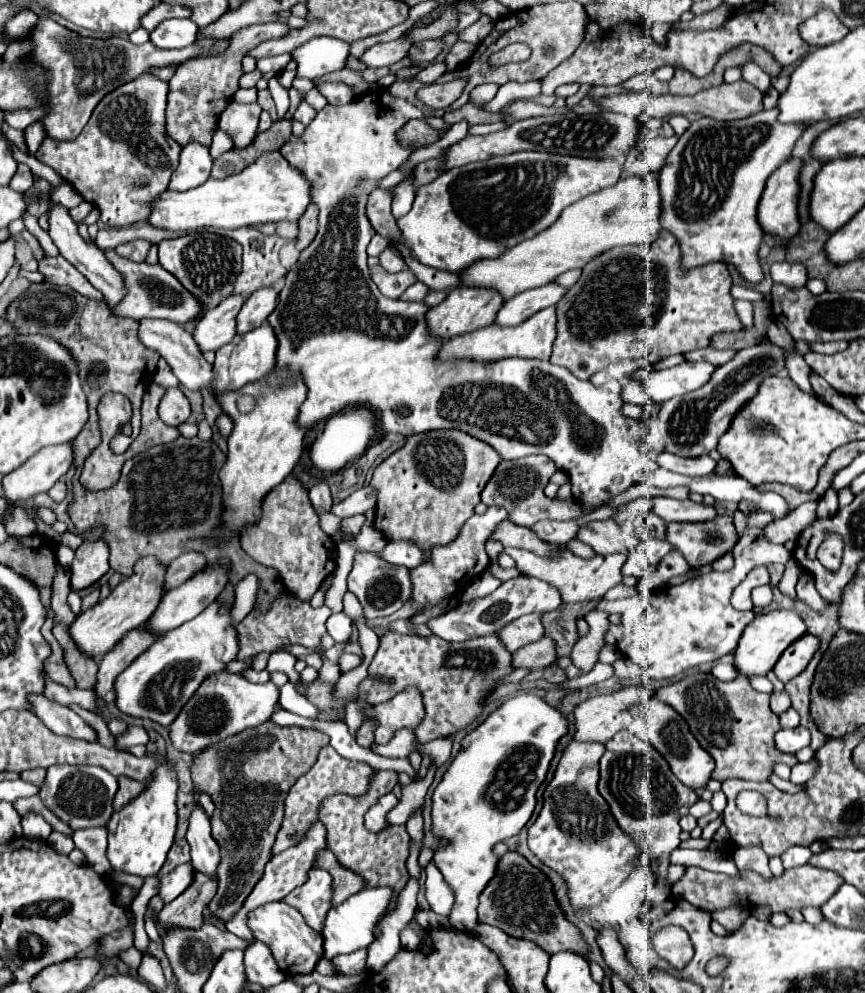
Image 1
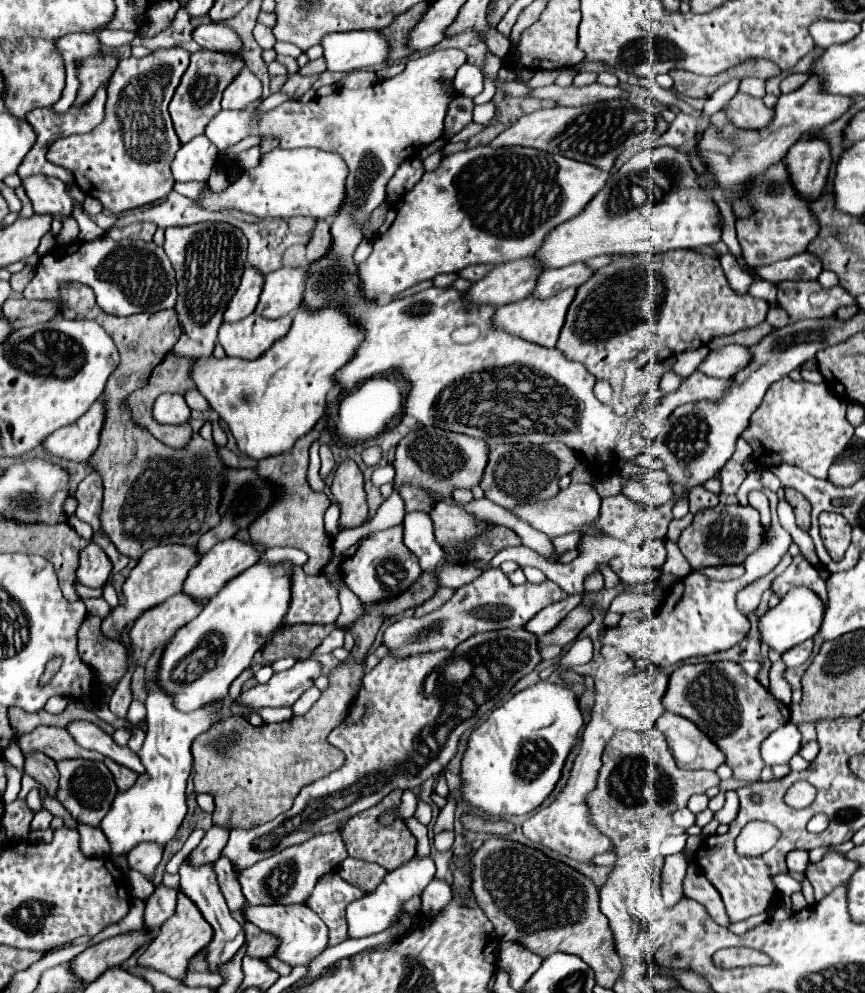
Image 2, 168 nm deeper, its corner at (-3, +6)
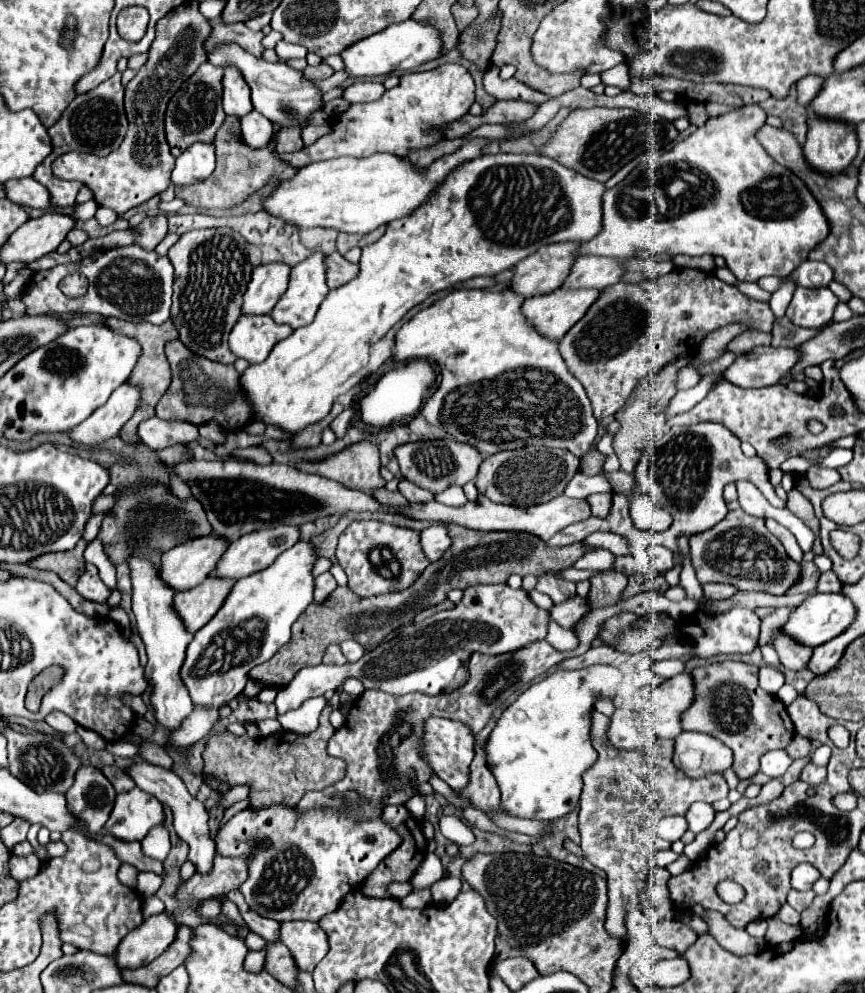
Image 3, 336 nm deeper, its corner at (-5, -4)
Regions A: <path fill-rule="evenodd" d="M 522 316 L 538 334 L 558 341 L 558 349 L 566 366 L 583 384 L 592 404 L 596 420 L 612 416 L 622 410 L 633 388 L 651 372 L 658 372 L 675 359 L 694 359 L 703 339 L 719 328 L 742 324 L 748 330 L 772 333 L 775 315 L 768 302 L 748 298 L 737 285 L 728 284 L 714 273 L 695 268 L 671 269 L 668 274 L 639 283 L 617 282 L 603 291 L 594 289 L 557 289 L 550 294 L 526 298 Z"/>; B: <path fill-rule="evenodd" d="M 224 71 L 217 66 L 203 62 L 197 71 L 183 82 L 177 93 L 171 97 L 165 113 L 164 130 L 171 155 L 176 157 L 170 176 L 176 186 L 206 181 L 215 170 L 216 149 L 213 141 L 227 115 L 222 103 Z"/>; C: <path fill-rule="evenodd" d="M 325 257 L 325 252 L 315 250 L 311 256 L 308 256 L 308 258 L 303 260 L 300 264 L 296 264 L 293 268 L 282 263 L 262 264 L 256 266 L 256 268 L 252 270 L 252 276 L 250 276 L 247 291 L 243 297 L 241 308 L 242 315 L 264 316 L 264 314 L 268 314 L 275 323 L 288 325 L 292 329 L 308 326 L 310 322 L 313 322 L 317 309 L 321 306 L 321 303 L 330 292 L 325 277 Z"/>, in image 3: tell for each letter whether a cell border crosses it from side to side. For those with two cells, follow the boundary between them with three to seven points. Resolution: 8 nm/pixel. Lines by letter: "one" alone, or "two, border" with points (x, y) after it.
A: two, border (600, 291), (583, 315), (559, 341)
B: two, border (212, 143), (196, 141), (176, 157)
C: two, border (291, 268), (287, 288), (274, 304), (270, 314)

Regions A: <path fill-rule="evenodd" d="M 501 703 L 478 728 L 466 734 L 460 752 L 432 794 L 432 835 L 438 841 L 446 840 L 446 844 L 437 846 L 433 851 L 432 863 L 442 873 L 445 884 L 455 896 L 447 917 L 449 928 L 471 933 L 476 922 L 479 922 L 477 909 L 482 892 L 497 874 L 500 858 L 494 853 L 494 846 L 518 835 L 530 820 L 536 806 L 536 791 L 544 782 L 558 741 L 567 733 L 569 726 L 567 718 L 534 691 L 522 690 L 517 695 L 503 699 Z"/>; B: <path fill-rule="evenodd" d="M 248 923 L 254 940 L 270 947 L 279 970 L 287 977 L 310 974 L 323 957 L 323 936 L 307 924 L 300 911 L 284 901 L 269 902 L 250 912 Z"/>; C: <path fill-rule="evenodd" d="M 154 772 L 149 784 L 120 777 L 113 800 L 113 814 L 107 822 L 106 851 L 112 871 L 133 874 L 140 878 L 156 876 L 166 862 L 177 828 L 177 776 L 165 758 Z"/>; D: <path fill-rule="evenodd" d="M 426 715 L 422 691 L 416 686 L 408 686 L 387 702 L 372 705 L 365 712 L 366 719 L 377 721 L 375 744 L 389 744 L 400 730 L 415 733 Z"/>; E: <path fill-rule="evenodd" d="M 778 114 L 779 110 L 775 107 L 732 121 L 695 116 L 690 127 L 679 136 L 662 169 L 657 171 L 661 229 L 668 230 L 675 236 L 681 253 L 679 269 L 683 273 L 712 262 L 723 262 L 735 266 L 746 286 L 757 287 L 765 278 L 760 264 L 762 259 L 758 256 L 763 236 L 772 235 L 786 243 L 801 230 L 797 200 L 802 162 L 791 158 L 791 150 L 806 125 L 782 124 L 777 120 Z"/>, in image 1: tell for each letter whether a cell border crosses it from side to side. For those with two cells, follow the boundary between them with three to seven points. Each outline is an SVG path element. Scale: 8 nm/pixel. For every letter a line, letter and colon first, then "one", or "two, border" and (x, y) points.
A: one
B: one
C: two, border (147, 784), (143, 791), (133, 800), (128, 801), (118, 811), (113, 812)
D: one
E: two, border (790, 158), (784, 161), (767, 178), (761, 191), (756, 207), (756, 221), (764, 235)

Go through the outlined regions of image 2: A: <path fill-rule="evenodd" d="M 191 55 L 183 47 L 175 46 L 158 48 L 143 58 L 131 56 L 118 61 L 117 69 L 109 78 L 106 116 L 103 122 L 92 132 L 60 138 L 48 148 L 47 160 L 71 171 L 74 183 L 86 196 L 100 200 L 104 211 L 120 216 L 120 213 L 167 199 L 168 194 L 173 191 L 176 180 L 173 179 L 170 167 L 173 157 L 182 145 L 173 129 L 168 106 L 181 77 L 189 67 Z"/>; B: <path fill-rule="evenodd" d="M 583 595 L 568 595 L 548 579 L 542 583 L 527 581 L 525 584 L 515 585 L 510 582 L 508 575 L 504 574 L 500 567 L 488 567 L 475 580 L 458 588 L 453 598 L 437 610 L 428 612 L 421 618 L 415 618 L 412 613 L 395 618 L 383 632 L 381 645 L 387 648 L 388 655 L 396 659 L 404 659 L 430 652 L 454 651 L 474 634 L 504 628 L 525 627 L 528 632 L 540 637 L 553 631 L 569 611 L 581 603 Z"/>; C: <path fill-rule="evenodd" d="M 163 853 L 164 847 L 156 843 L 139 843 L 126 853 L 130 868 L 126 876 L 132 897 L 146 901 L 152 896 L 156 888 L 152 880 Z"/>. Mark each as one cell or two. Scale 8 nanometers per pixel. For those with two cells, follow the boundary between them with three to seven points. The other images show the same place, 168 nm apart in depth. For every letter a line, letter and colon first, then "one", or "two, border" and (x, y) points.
A: one
B: two, border (567, 596), (552, 601), (543, 607), (523, 626)
C: two, border (130, 869), (140, 871), (151, 881)

